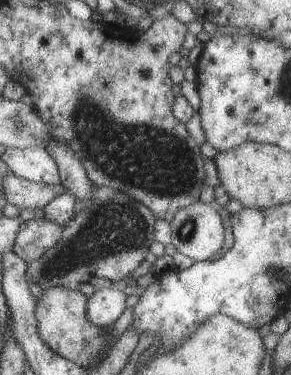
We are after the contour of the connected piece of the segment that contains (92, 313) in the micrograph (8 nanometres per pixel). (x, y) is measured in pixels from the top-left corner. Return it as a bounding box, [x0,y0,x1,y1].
[85,289,126,329]

